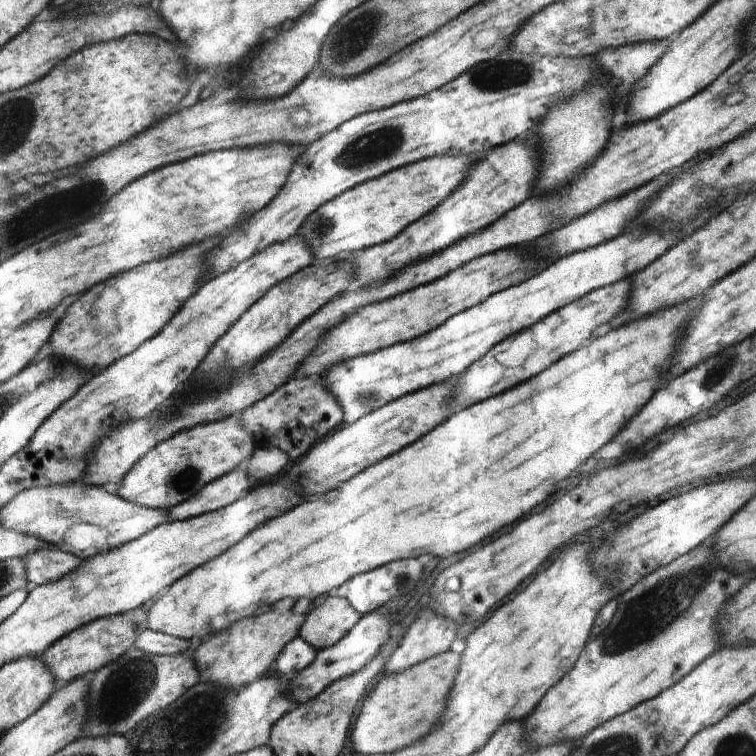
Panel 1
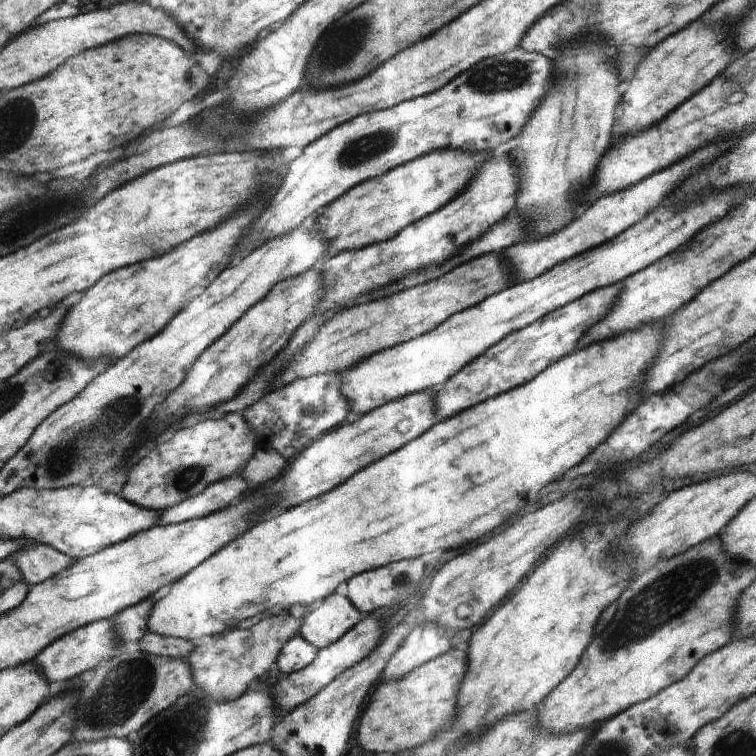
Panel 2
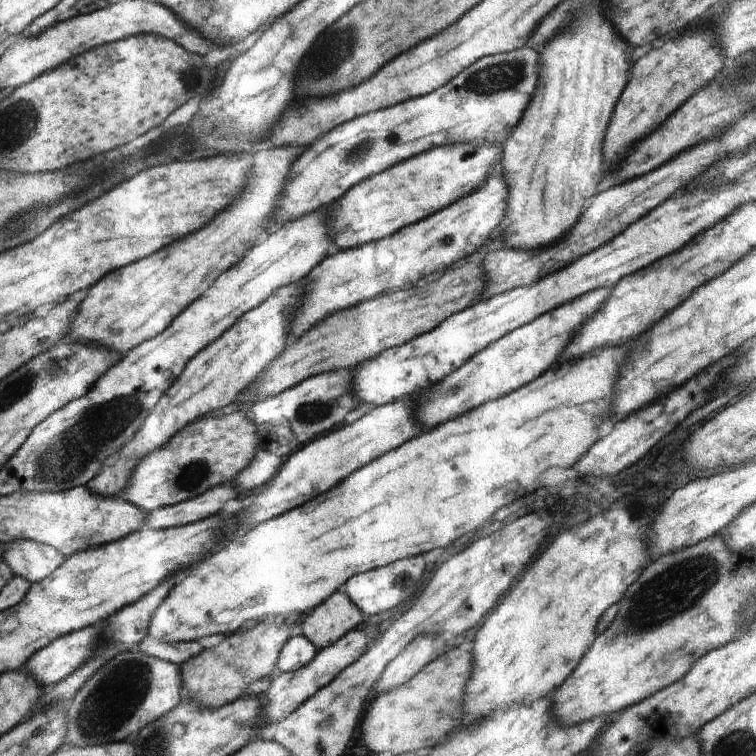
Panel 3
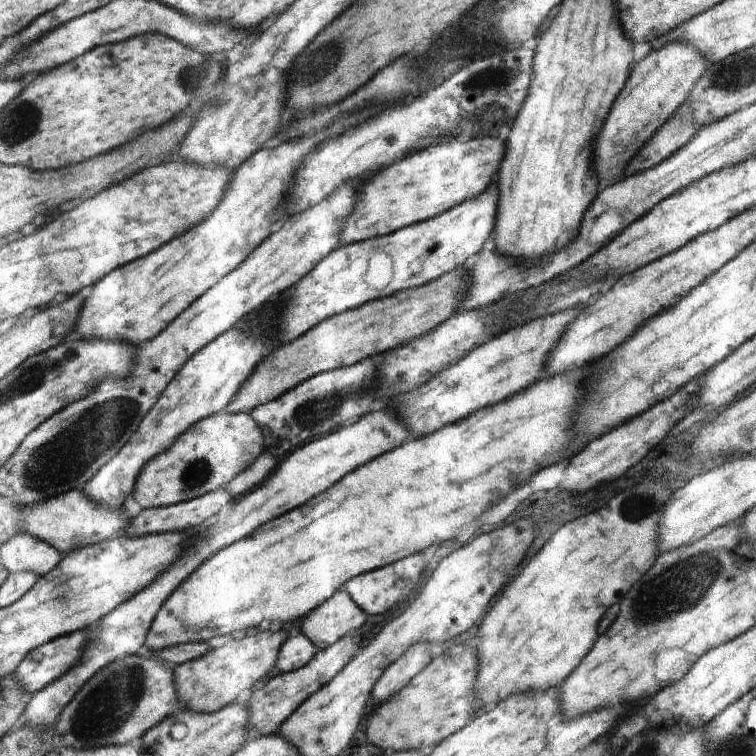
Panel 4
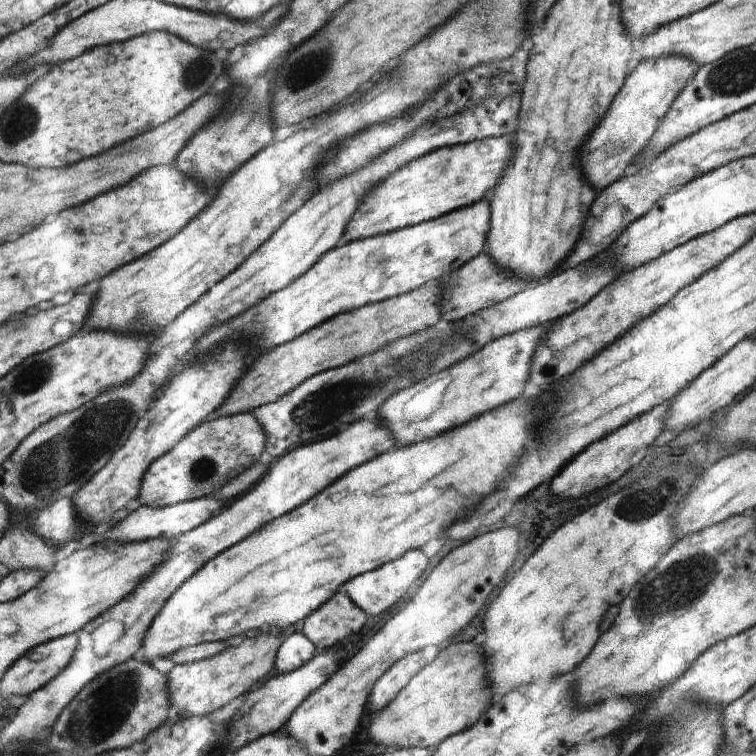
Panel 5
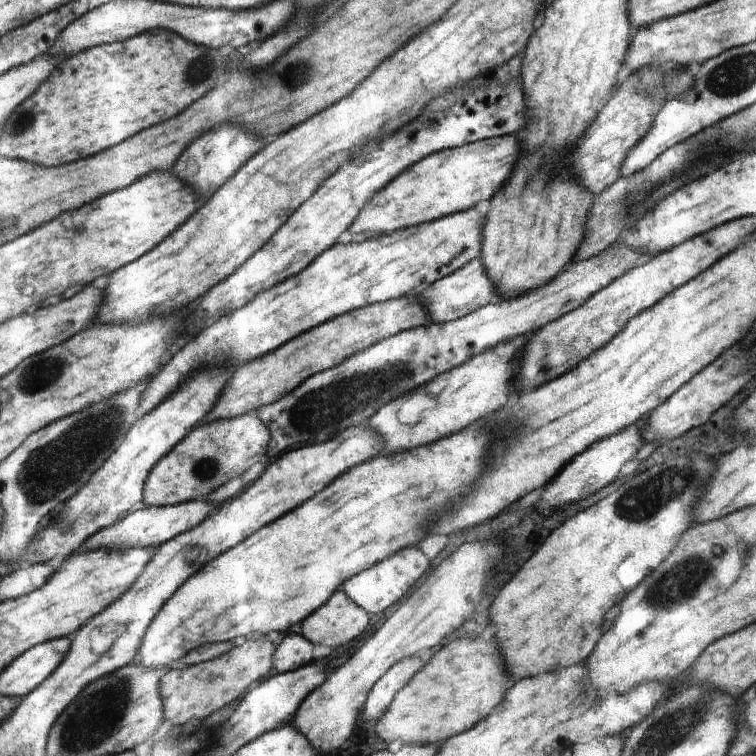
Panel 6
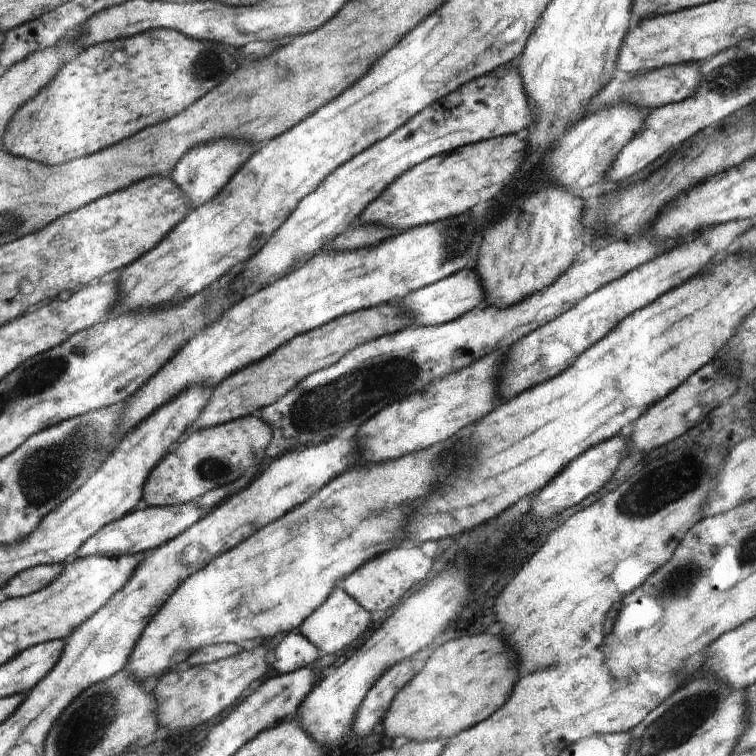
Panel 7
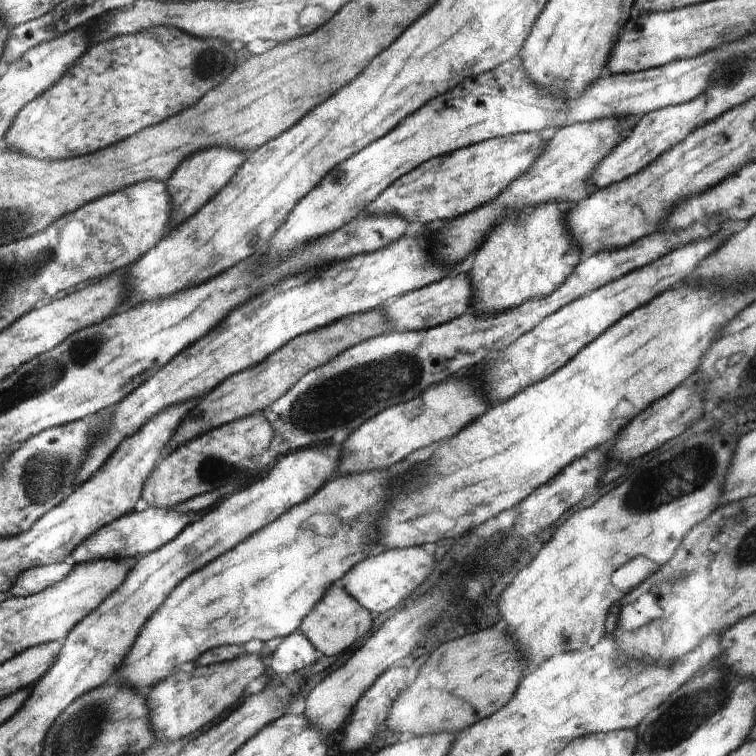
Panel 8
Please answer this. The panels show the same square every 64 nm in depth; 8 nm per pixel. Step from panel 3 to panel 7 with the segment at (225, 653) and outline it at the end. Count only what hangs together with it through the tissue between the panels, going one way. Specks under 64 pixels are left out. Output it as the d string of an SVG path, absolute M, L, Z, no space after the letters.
M257 644L253 649L240 650L236 656L230 656L226 660L218 660L214 664L196 666L184 672L166 672L160 676L158 684L152 692L155 694L158 706L158 722L160 726L170 730L171 738L176 736L182 728L198 726L214 716L218 716L222 710L226 710L230 704L238 700L238 696L258 678L264 678L268 672L266 664L268 648Z

